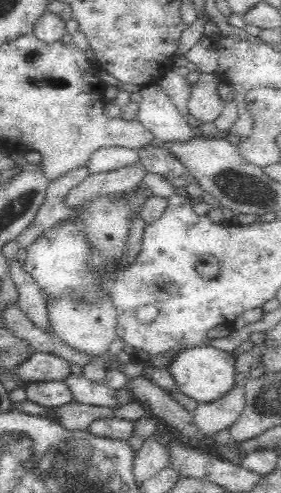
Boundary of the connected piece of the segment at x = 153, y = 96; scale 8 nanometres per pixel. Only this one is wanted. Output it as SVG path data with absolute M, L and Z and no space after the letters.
M157 82L142 86L136 119L161 143L185 142L198 133Z

